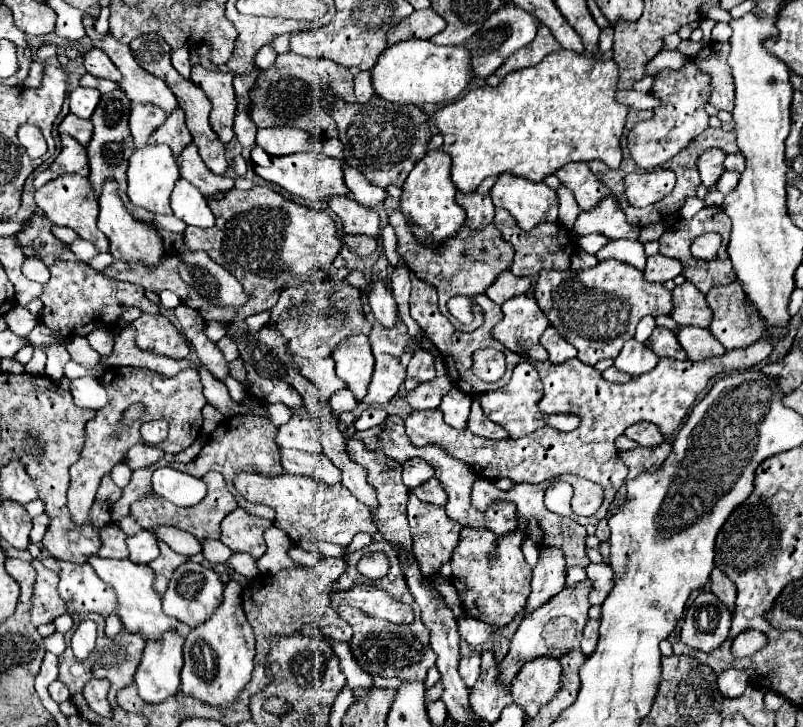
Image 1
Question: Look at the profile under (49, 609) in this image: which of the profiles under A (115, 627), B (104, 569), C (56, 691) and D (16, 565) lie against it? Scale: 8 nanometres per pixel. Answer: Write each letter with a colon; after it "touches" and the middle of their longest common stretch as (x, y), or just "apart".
A: apart
B: apart
C: apart
D: touches (34, 581)

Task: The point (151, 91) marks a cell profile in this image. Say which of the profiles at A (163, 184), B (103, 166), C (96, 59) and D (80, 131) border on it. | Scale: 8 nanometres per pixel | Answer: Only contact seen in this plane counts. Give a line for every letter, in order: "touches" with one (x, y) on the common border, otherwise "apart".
A: apart
B: touches (125, 94)
C: touches (112, 62)
D: apart

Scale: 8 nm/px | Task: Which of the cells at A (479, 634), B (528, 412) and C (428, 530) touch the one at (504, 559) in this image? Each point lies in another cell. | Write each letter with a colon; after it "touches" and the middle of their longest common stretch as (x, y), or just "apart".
A: touches (481, 620)
B: apart
C: touches (456, 544)

